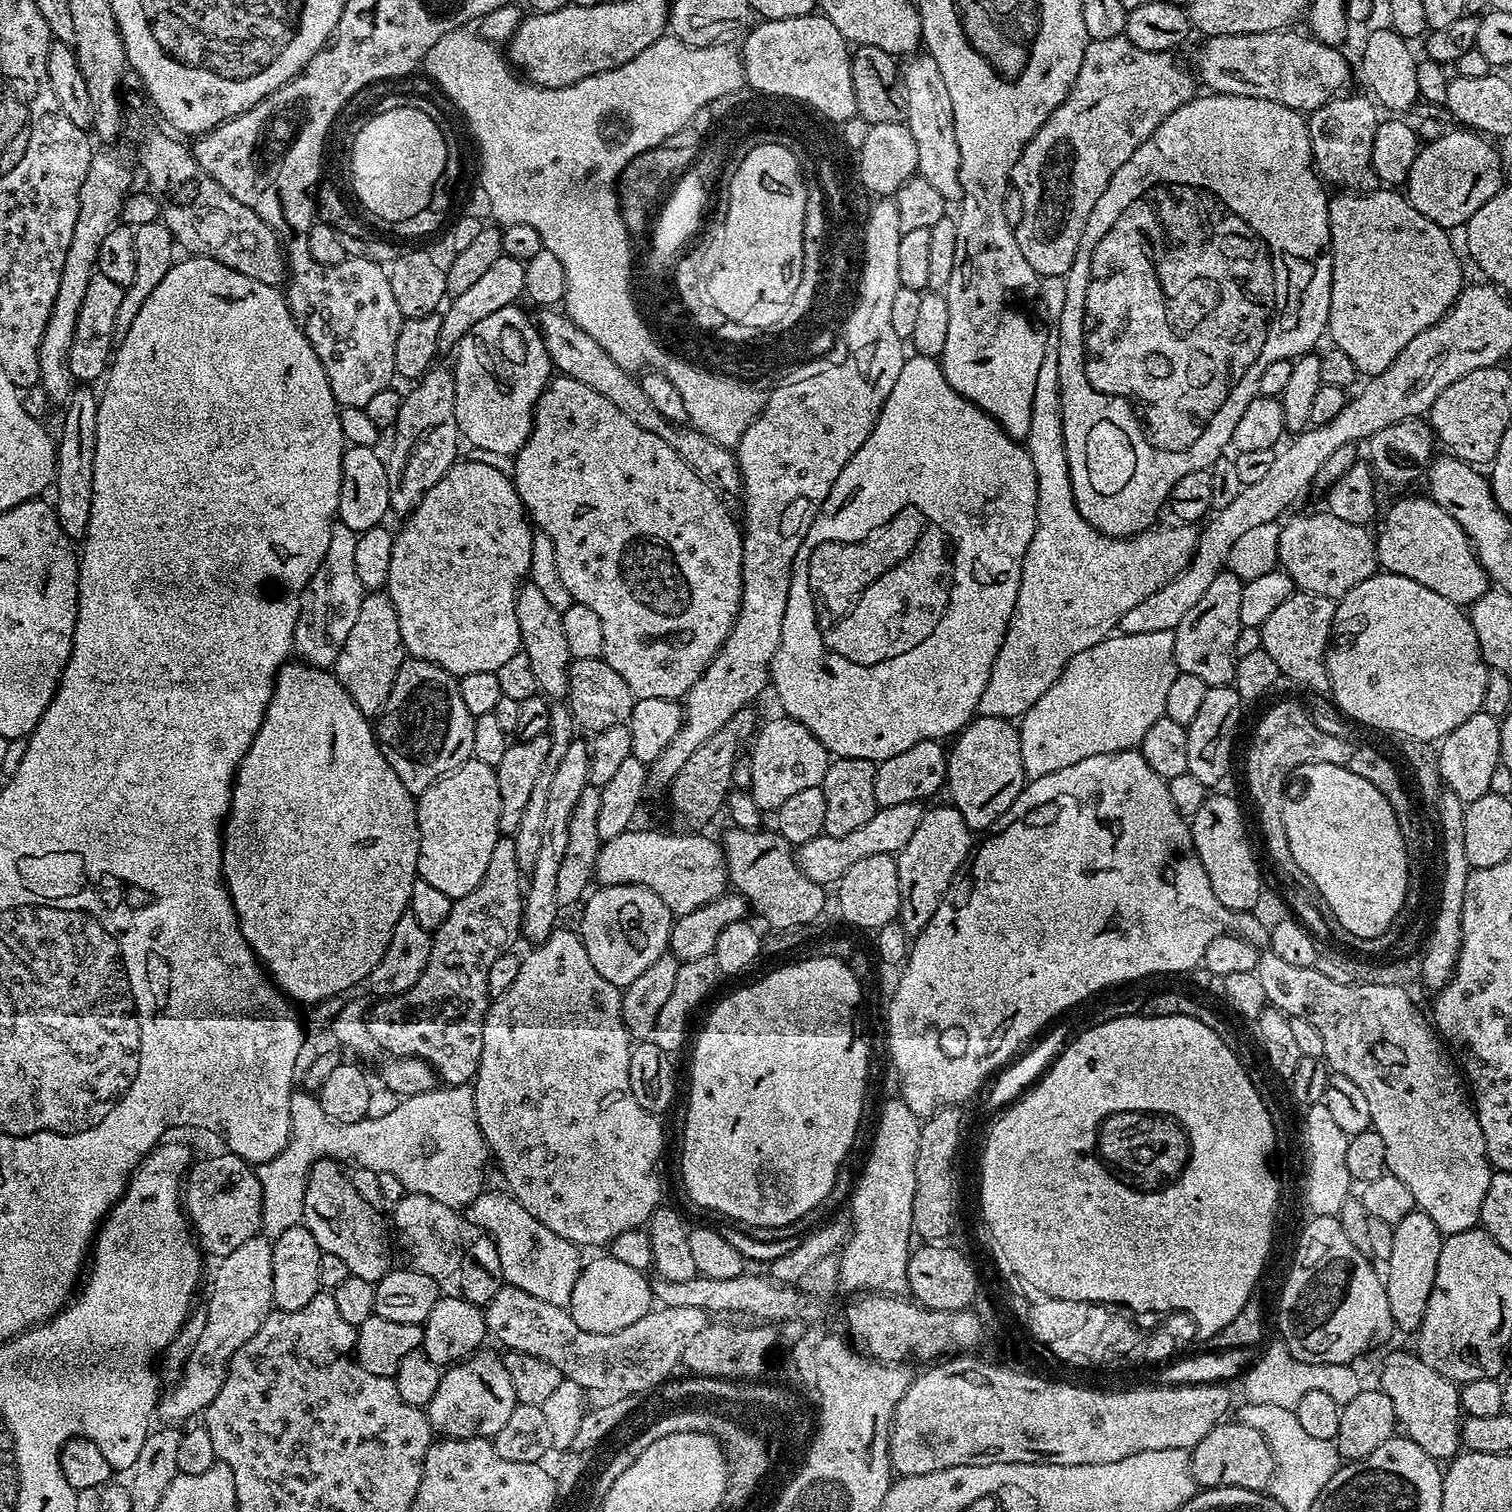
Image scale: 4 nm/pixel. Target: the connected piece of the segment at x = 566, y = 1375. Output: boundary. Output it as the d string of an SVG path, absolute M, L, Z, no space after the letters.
M506 1286L490 1298L488 1304L483 1305L484 1321L488 1327L488 1335L494 1341L505 1344L508 1352L521 1352L530 1354L534 1358L542 1358L544 1362L550 1362L560 1372L561 1377L570 1382L578 1382L578 1386L592 1392L609 1392L609 1397L635 1397L638 1392L656 1390L661 1384L673 1375L677 1367L681 1367L686 1346L701 1332L706 1330L710 1323L709 1313L695 1308L694 1306L656 1306L638 1322L630 1322L622 1330L614 1330L606 1334L598 1334L590 1330L582 1330L578 1322L570 1315L567 1308L559 1308L550 1302L542 1302L542 1298L534 1298L534 1294L526 1294L526 1290L518 1290Z

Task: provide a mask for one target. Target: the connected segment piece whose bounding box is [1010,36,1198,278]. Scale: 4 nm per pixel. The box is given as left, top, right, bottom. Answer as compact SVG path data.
M1124 36L1089 40L1082 54L1082 66L1066 98L1054 114L1042 122L1038 134L1030 138L1012 167L1011 187L1022 194L1022 222L1015 225L1018 246L1022 246L1022 254L1037 277L1067 277L1080 249L1086 222L1094 206L1098 206L1098 198L1102 198L1106 186L1110 186L1114 170L1122 170L1123 164L1130 162L1130 154L1134 154L1138 146L1158 130L1160 123L1168 120L1178 106L1189 104L1197 95L1198 84L1193 73L1179 68L1172 58L1172 52L1138 50L1138 46Z

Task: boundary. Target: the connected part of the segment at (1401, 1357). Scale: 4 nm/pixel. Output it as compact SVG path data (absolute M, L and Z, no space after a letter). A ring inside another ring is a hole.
M1415 1351L1390 1353L1380 1368L1378 1387L1386 1394L1386 1398L1390 1398L1397 1425L1403 1435L1418 1442L1426 1454L1438 1462L1448 1462L1461 1451L1460 1389L1453 1381L1438 1374L1438 1370L1426 1366L1426 1362L1422 1362Z

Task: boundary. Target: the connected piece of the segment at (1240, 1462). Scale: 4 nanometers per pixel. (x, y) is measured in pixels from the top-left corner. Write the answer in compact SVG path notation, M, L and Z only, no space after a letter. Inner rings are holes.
M1221 1422L1191 1449L1192 1476L1201 1489L1245 1488L1251 1492L1267 1489L1272 1475L1278 1471L1272 1457L1272 1446L1259 1427L1252 1424L1228 1424Z

